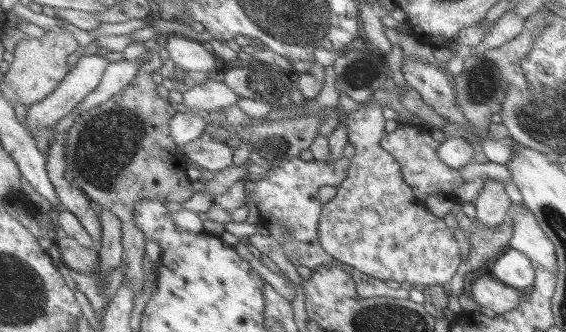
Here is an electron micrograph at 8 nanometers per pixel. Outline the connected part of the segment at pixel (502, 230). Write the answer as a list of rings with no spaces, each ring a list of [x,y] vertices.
[[[458,209],[452,210],[451,214],[457,219],[458,225],[469,232],[470,244],[472,244],[467,259],[460,266],[463,277],[468,272],[478,273],[482,262],[504,248],[504,246],[508,247],[509,240],[514,234],[514,223],[510,218],[502,226],[488,228],[477,217],[470,219]]]

